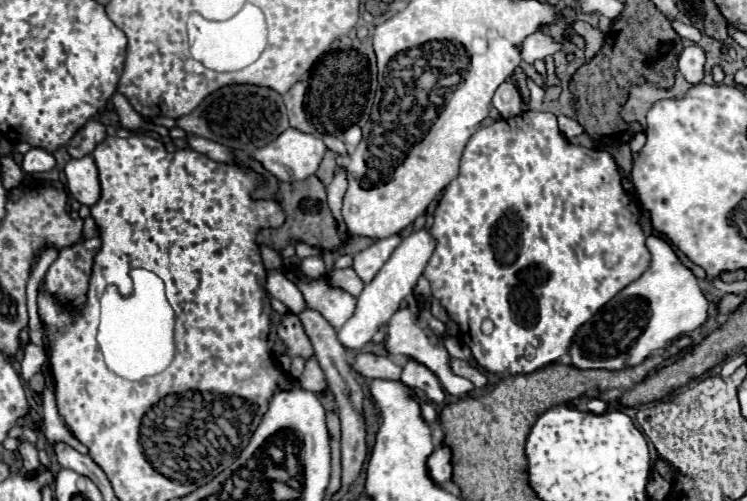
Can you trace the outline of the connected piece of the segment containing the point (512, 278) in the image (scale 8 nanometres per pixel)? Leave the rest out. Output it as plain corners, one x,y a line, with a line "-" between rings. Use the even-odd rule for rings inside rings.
527,110
509,120
497,120
489,126
479,128
469,138
463,150
459,176
445,188
435,208
433,226
429,234
437,240
437,246
429,264
423,270
423,276
431,282
433,298
437,298
441,306
447,310
449,318
459,324
461,342
469,346
477,364
483,370
495,372
495,374
529,374
559,360
563,354
567,354
571,340
575,336
575,330
583,326
619,290
623,290
627,284
637,280
649,268
649,262
651,262
651,254
645,246
645,234
639,226
639,206
637,202
631,202
629,194
623,190
615,158
605,150
591,150
591,148
569,144
559,132
557,116
551,112

